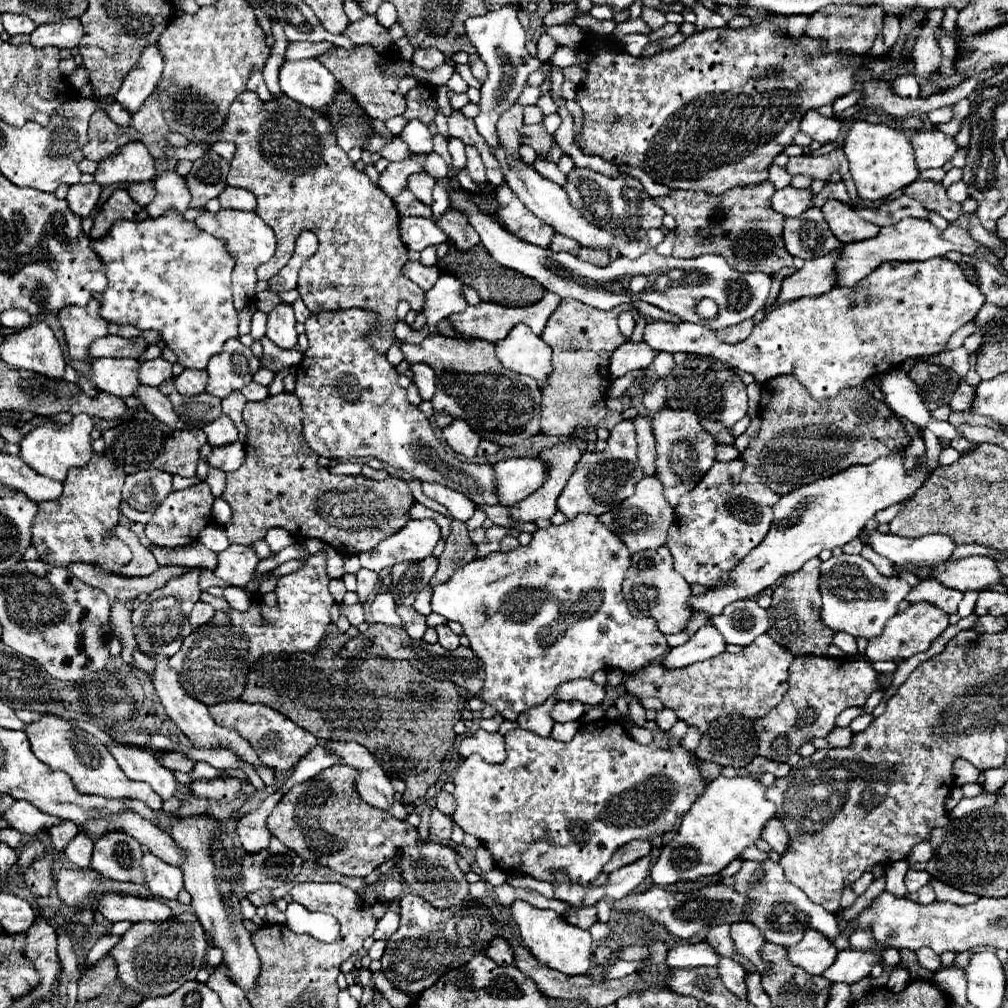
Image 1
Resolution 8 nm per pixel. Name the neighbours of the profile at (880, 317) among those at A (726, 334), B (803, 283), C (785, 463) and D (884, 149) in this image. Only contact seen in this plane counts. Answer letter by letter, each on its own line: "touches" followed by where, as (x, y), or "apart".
A: touches (735, 342)
B: touches (805, 296)
C: touches (807, 390)
D: apart

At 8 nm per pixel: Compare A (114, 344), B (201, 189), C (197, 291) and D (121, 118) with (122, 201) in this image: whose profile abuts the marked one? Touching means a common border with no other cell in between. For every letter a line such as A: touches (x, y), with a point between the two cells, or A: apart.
A: apart
B: apart
C: touches (115, 222)
D: apart

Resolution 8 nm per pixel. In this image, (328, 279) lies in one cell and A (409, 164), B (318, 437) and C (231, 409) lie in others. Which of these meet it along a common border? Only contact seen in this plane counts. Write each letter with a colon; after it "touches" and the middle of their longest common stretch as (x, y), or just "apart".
A: touches (384, 192)
B: touches (369, 328)
C: apart

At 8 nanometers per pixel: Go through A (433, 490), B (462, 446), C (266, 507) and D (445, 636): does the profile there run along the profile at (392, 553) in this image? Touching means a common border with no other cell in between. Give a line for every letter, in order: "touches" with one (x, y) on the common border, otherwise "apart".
A: apart
B: apart
C: touches (383, 539)
D: apart

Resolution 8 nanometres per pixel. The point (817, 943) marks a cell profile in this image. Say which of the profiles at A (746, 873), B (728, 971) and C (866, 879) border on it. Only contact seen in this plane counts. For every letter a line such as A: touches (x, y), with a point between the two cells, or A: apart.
A: touches (817, 931)
B: apart
C: apart

